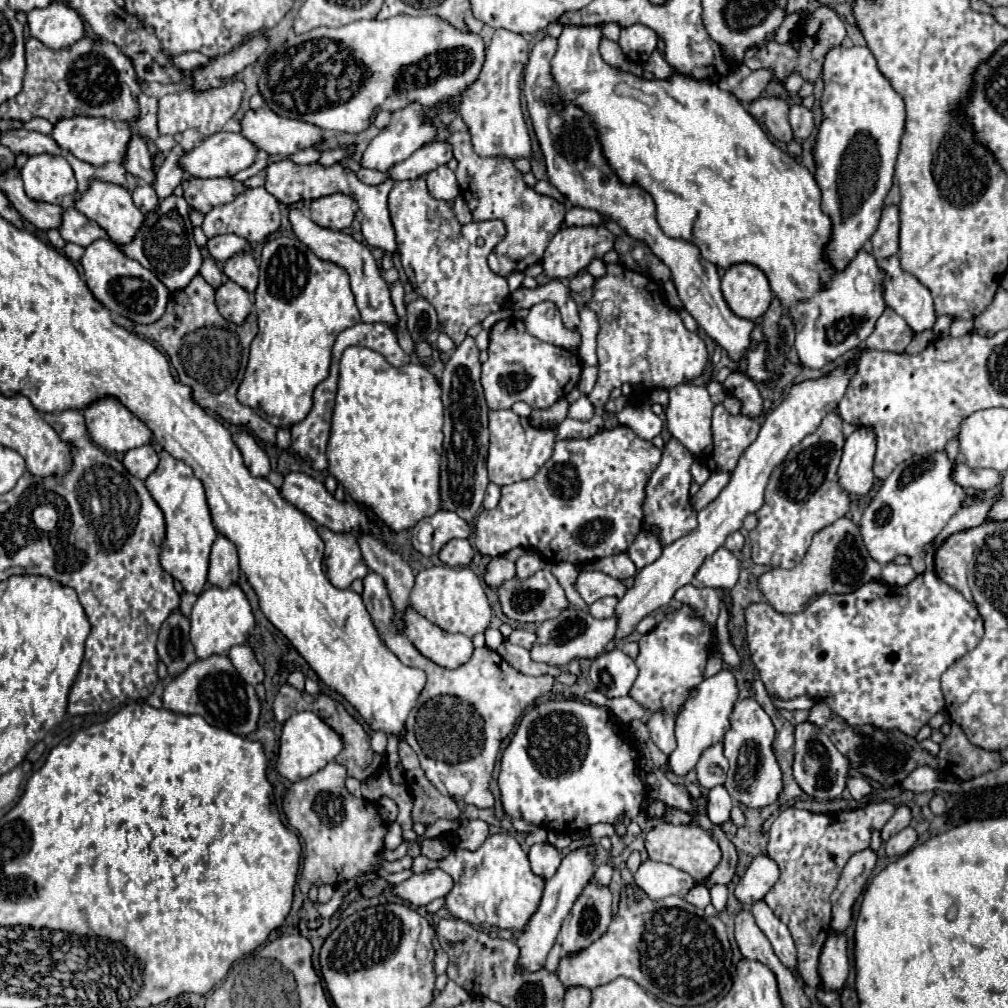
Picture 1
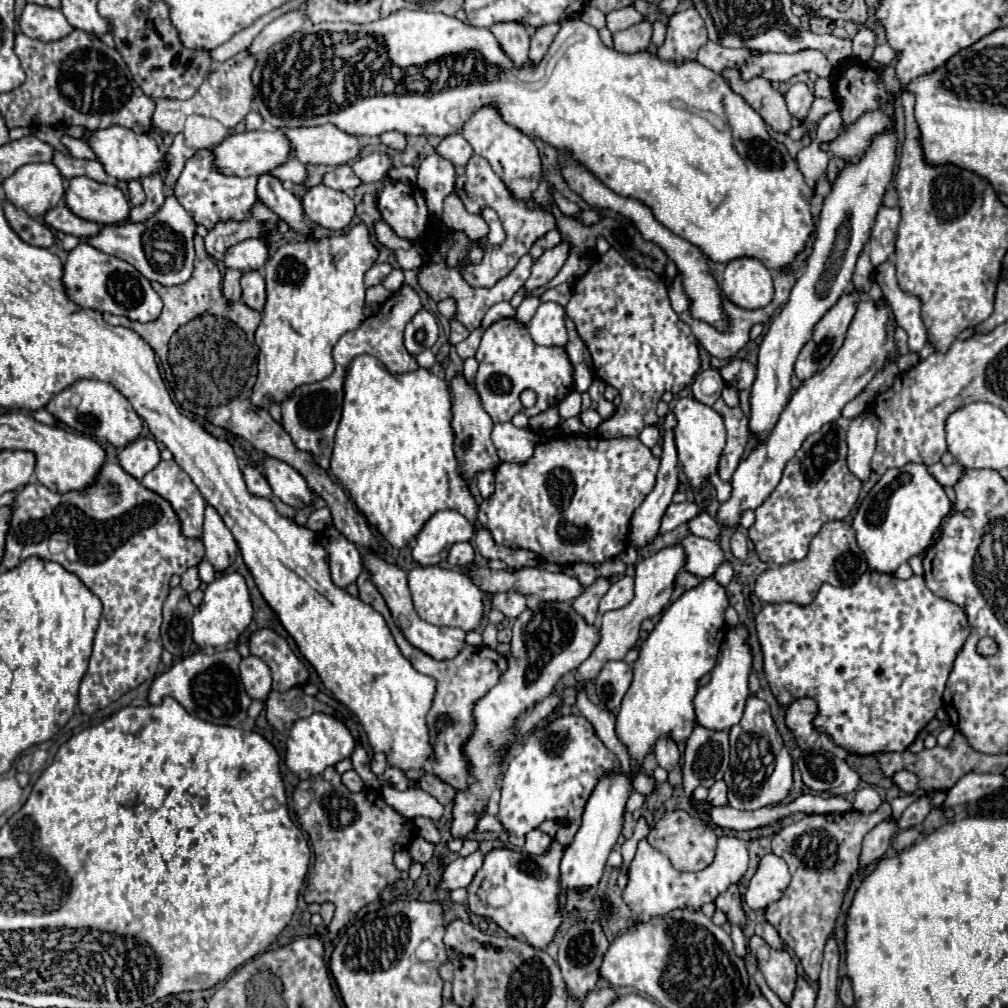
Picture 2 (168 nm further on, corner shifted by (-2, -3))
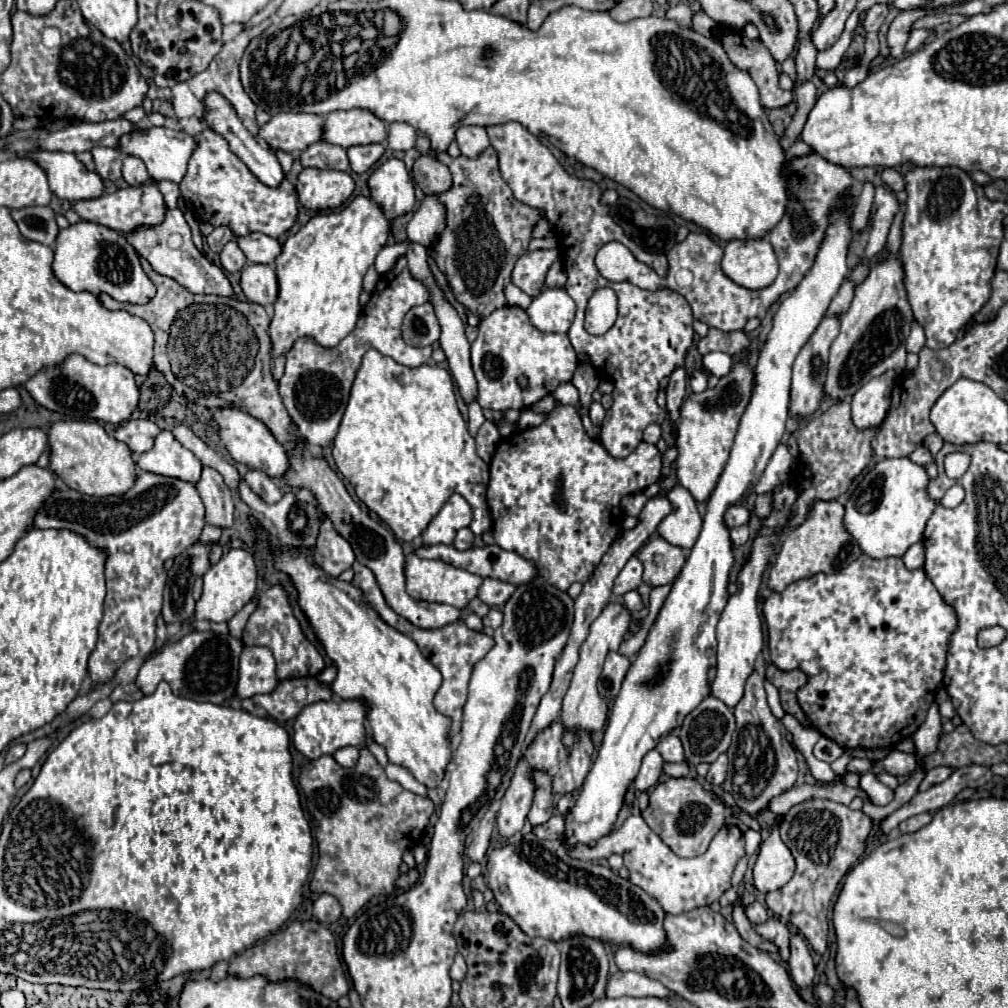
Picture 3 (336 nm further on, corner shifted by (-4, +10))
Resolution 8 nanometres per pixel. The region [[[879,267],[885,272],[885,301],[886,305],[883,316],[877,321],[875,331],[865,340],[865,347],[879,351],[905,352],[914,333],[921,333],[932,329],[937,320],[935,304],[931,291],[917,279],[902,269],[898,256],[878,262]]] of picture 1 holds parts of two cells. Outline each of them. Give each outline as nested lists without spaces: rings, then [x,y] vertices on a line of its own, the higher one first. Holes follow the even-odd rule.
[[[898,256],[878,262],[885,272],[886,305],[901,316],[914,333],[932,329],[937,320],[931,291],[917,279],[902,269]]]
[[[887,306],[883,316],[876,323],[875,331],[865,340],[865,347],[879,351],[903,353],[909,346],[913,334],[914,331],[906,321]]]

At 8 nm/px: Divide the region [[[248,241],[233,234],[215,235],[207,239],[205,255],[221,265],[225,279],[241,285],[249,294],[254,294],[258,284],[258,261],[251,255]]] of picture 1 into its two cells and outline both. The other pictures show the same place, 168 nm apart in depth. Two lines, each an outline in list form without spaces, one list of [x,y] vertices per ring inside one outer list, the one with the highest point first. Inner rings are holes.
[[[233,234],[215,235],[215,237],[207,239],[203,251],[205,255],[212,257],[219,265],[223,265],[226,259],[241,253],[241,251],[248,250],[250,245],[248,241]]]
[[[250,249],[241,251],[226,259],[221,268],[225,279],[234,281],[249,294],[254,294],[258,284],[259,267],[258,261],[251,254]]]

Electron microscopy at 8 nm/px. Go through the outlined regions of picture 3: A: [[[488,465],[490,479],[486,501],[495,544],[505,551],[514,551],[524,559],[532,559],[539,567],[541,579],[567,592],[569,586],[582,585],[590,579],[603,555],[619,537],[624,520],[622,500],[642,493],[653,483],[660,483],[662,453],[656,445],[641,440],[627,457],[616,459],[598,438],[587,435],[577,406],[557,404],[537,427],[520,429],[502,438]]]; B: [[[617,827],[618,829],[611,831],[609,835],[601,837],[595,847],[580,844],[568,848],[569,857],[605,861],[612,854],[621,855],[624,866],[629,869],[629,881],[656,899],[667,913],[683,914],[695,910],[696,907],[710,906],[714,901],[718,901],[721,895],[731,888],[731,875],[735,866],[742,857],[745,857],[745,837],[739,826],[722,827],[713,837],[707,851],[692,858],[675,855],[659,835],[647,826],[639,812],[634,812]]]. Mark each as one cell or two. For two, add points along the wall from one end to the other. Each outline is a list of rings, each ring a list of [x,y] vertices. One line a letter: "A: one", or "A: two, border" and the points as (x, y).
A: one
B: one

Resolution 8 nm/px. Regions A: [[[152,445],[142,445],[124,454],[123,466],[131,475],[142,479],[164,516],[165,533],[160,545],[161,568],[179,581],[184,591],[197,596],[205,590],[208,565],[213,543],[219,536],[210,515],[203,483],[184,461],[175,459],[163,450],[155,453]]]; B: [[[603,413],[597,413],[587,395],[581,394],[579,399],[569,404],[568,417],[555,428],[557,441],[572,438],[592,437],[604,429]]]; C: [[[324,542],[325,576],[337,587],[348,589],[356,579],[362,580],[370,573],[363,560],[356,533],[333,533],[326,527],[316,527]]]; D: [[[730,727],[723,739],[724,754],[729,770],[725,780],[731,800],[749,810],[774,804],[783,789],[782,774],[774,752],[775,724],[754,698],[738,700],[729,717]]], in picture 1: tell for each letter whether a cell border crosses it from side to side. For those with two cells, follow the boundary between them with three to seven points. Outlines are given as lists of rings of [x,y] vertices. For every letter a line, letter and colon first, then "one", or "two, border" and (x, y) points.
A: two, border (158, 454), (158, 463), (146, 477), (145, 481)
B: two, border (596, 413), (585, 421), (568, 417)
C: one
D: one

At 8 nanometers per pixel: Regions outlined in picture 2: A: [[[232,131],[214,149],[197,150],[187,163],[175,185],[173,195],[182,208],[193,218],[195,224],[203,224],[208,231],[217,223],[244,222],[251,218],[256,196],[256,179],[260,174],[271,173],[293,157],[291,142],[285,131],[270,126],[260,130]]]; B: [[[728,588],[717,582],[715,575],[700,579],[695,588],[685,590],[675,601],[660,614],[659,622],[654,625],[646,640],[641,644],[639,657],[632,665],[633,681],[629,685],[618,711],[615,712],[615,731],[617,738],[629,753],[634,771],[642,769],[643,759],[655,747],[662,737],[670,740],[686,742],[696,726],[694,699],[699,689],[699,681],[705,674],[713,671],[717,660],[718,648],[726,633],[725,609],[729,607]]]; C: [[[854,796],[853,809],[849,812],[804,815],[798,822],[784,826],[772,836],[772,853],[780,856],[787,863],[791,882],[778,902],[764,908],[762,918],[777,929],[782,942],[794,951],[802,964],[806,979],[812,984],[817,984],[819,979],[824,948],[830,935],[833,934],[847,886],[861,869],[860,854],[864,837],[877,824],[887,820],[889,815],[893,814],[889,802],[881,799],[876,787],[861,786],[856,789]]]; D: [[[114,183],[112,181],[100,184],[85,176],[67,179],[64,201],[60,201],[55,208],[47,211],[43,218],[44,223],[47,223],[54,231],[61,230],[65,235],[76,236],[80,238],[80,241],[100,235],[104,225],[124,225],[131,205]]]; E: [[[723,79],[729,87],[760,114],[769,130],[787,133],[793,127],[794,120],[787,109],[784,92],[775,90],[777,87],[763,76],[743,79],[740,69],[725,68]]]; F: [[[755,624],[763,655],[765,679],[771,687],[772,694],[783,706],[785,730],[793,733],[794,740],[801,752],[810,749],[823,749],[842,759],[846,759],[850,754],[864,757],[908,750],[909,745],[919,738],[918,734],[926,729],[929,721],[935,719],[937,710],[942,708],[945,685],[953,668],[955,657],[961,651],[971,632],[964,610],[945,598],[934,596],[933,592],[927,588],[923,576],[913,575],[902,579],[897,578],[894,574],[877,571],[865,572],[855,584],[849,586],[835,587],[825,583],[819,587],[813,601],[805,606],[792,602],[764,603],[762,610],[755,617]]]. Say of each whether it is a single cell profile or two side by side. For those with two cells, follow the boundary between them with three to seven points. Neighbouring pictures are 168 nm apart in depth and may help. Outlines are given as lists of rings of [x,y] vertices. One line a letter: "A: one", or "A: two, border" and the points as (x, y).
A: two, border (214, 149), (215, 164), (222, 172), (240, 176), (253, 174), (256, 177)
B: one
C: two, border (884, 801), (870, 812), (853, 809)
D: two, border (64, 200), (64, 203), (80, 217), (96, 220), (104, 224)
E: one
F: two, border (785, 709), (798, 696), (810, 696), (817, 709), (811, 721), (812, 725), (850, 753)

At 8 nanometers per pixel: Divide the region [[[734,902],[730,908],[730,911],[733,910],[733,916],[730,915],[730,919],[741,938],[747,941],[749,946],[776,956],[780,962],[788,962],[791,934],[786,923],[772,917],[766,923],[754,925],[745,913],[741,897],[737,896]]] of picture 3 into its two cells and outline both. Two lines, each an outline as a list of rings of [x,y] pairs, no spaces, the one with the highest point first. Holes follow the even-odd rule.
[[[737,896],[737,899],[732,904],[730,911],[733,910],[733,916],[730,915],[730,919],[737,929],[741,938],[749,943],[749,946],[753,946],[762,951],[768,952],[768,954],[776,956],[778,954],[777,946],[774,943],[768,942],[763,937],[760,937],[755,931],[754,923],[747,917],[745,913],[741,897]]]
[[[772,917],[766,923],[754,926],[756,933],[760,935],[760,937],[777,946],[777,959],[782,963],[788,962],[791,934],[789,933],[789,929],[787,929],[786,923]]]

